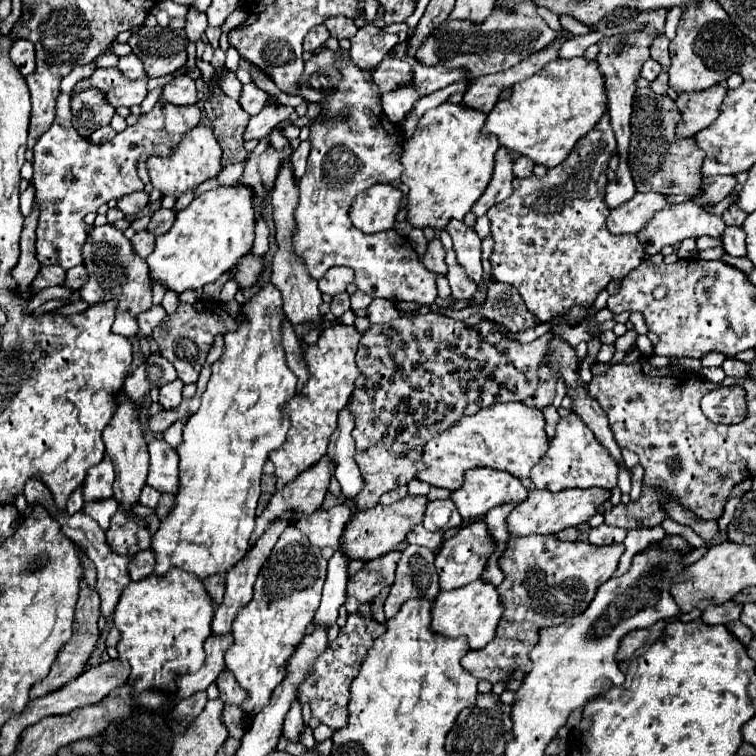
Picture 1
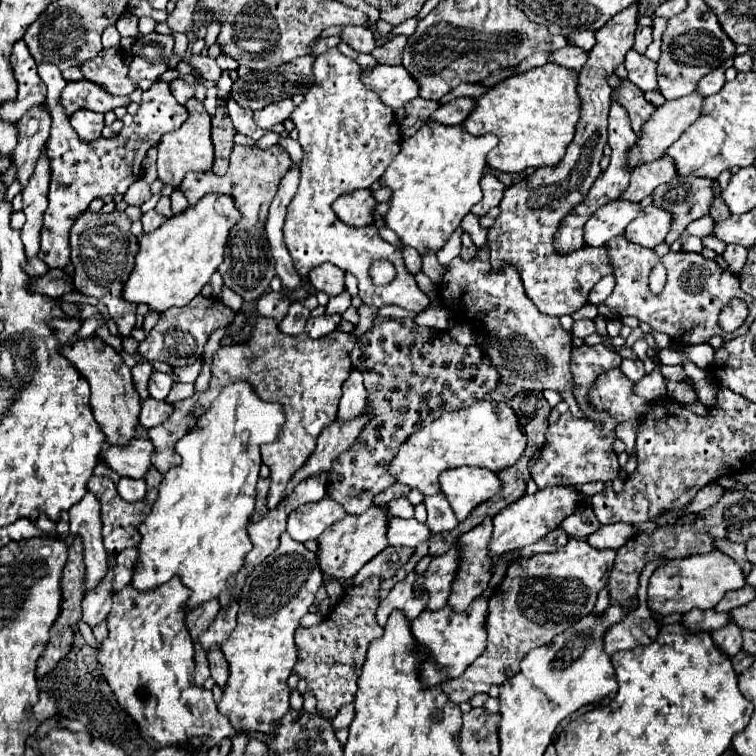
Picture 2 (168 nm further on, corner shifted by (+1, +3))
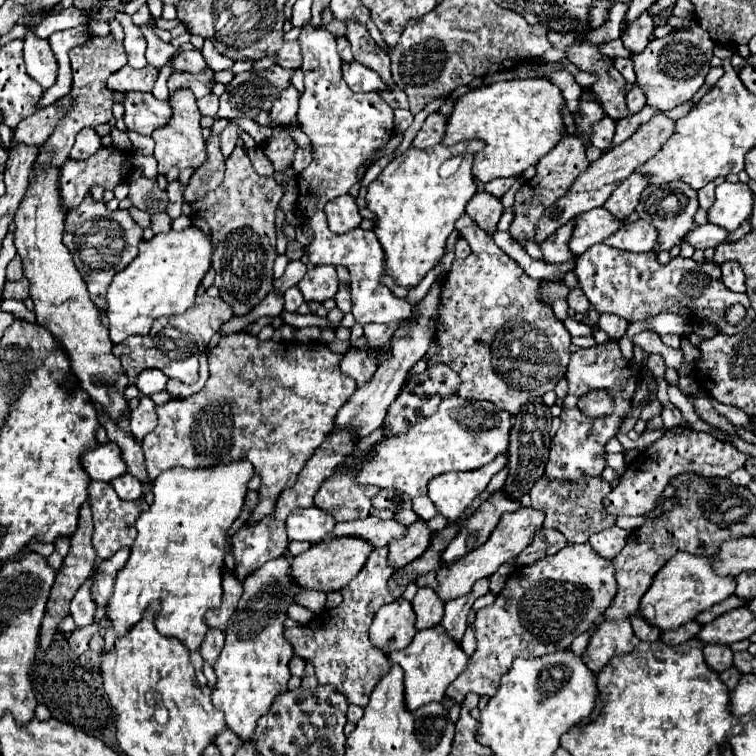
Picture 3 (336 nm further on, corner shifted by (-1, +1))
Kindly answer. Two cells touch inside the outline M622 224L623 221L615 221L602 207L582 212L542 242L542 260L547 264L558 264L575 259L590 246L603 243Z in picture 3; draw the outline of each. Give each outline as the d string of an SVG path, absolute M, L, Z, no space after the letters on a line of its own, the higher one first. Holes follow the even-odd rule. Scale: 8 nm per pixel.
M602 207L582 212L582 214L578 214L573 220L574 226L573 230L571 230L570 238L567 240L567 245L575 257L581 256L590 246L603 243L605 238L608 238L608 236L614 234L615 231L618 231L618 228L623 224L623 221L615 221L612 214L607 213L606 209Z
M570 219L567 225L562 226L556 233L549 236L542 245L540 250L542 252L542 260L547 264L558 264L567 262L567 259L575 259L574 254L570 252L567 245L567 240L571 236L573 230L574 220Z

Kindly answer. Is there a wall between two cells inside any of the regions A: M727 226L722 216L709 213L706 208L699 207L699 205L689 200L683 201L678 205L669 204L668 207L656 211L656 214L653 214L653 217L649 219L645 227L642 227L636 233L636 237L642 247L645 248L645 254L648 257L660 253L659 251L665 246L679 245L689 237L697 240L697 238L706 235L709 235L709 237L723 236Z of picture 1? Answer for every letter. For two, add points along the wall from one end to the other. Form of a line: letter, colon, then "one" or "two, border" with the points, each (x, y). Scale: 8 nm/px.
A: one

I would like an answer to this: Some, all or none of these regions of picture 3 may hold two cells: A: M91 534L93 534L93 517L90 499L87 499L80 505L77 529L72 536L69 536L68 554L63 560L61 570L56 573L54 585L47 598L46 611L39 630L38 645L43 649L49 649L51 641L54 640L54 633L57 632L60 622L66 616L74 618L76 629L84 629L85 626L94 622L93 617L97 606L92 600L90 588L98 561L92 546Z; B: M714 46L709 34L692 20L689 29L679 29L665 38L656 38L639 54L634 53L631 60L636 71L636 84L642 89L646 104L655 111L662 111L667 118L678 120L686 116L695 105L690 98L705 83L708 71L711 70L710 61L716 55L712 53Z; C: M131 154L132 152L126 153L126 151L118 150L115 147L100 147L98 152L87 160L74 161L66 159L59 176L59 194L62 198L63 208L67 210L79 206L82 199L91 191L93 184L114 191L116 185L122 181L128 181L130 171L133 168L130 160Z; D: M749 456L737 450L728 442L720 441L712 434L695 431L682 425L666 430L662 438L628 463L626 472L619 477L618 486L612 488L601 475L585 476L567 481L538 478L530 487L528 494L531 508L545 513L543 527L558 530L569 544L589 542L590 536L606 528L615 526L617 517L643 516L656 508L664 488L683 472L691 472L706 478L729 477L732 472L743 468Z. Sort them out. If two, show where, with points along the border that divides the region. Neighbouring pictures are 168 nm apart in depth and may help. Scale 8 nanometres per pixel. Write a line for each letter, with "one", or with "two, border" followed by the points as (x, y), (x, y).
A: two, border (92, 577), (71, 598), (69, 615)
B: two, border (689, 101), (676, 105), (663, 112)
C: one
D: two, border (612, 488), (603, 497), (602, 505), (616, 517)

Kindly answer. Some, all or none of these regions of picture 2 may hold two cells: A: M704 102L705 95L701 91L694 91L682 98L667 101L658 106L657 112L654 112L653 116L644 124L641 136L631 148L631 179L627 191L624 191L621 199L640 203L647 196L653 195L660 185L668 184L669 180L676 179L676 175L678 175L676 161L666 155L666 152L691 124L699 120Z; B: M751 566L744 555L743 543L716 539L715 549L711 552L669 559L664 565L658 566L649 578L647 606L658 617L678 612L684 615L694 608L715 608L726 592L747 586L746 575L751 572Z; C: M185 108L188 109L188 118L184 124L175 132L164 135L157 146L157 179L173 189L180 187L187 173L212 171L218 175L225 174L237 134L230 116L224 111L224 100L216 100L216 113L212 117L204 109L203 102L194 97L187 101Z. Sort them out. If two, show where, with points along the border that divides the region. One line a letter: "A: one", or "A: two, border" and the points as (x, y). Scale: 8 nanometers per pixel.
A: two, border (665, 155), (652, 161), (639, 163), (631, 169)
B: two, border (715, 549), (718, 548), (729, 555), (746, 574)
C: two, border (211, 117), (210, 137), (214, 151), (211, 170)

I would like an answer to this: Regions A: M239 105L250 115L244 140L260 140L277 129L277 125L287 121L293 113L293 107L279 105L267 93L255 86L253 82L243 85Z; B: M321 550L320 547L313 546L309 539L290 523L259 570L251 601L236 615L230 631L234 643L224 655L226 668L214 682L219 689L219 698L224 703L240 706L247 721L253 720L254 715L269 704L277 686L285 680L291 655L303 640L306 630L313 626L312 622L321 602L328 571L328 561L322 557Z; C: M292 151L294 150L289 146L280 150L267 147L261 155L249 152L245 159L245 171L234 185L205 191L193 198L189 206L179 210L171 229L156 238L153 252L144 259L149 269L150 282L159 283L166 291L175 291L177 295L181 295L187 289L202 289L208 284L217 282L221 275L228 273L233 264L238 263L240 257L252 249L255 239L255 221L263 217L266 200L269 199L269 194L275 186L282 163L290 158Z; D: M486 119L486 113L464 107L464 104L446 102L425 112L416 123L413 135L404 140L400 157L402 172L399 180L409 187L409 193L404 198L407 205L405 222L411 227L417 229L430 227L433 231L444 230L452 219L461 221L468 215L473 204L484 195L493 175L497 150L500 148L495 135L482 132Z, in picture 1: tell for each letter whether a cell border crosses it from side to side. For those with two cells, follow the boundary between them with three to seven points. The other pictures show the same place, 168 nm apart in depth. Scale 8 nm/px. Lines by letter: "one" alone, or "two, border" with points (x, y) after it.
A: two, border (271, 99), (264, 104), (258, 113), (250, 116)
B: two, border (226, 669), (232, 672), (235, 681), (246, 693), (244, 701), (239, 705)
C: two, border (235, 184), (243, 184), (251, 190), (255, 219)
D: one

